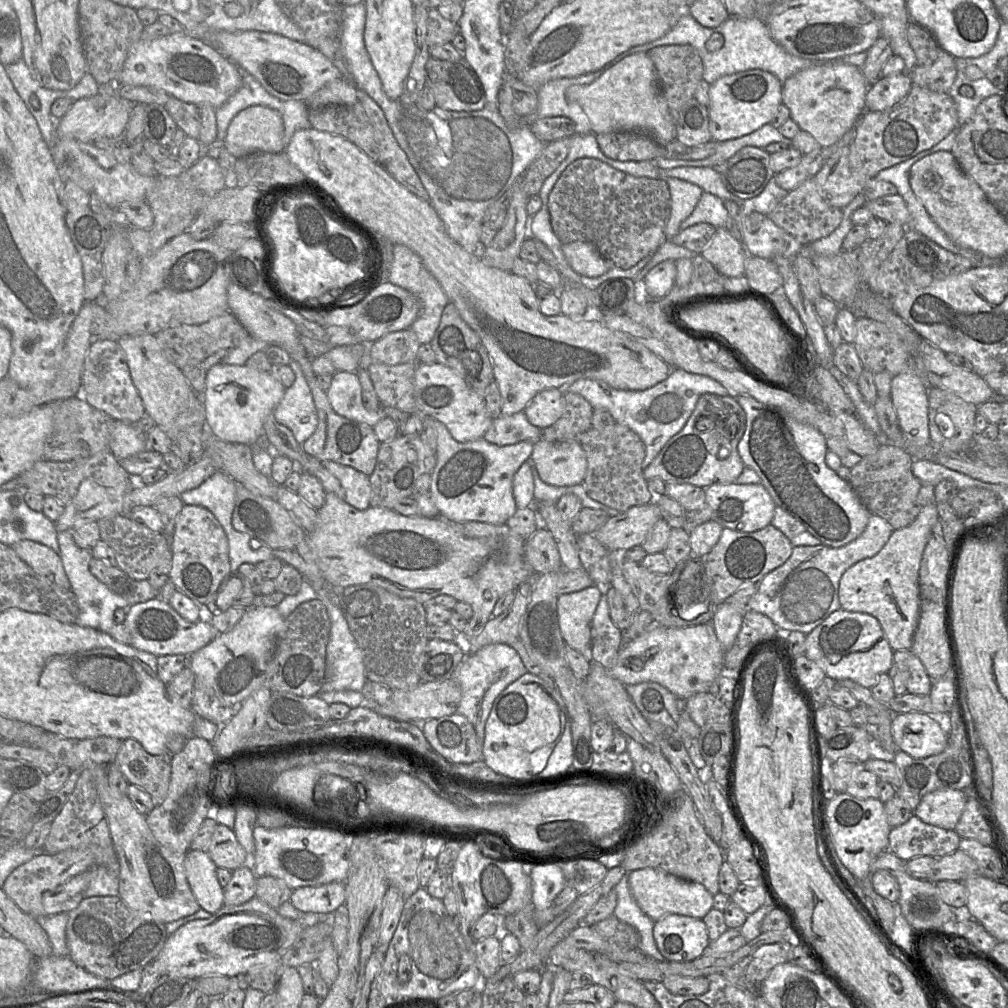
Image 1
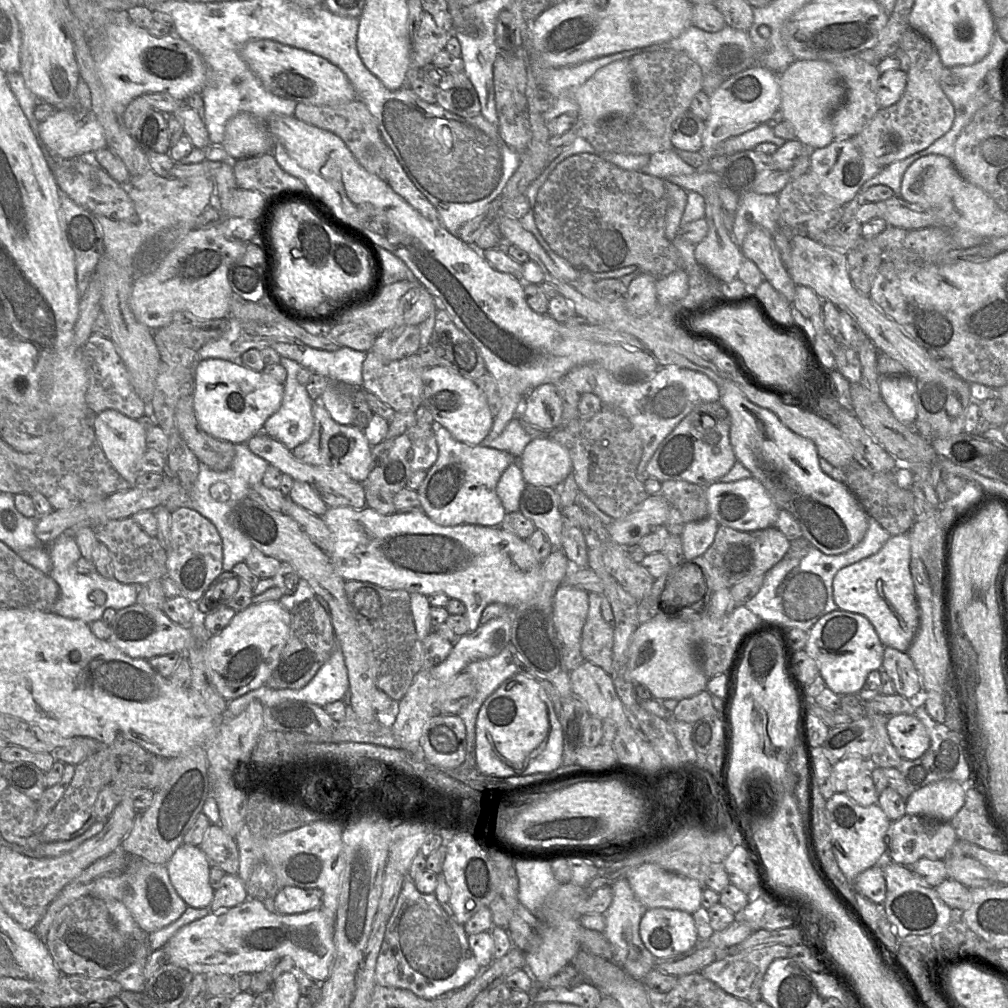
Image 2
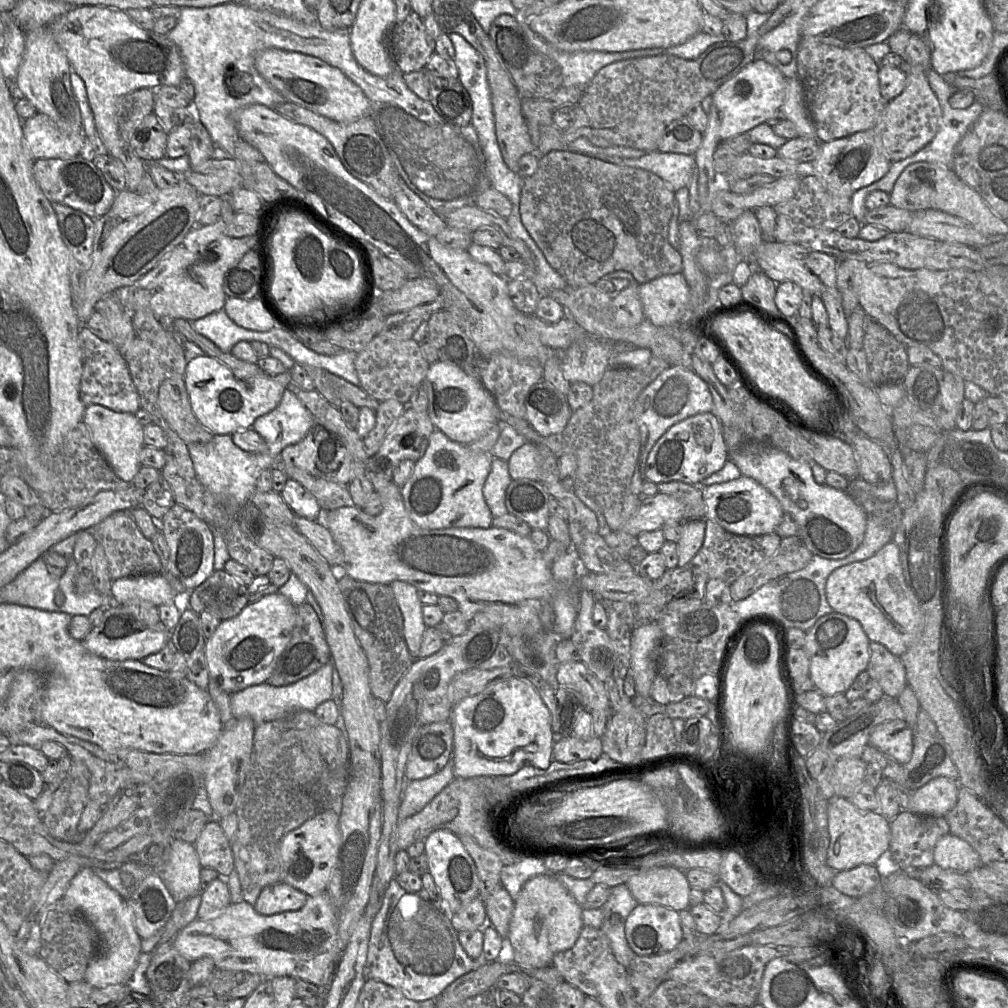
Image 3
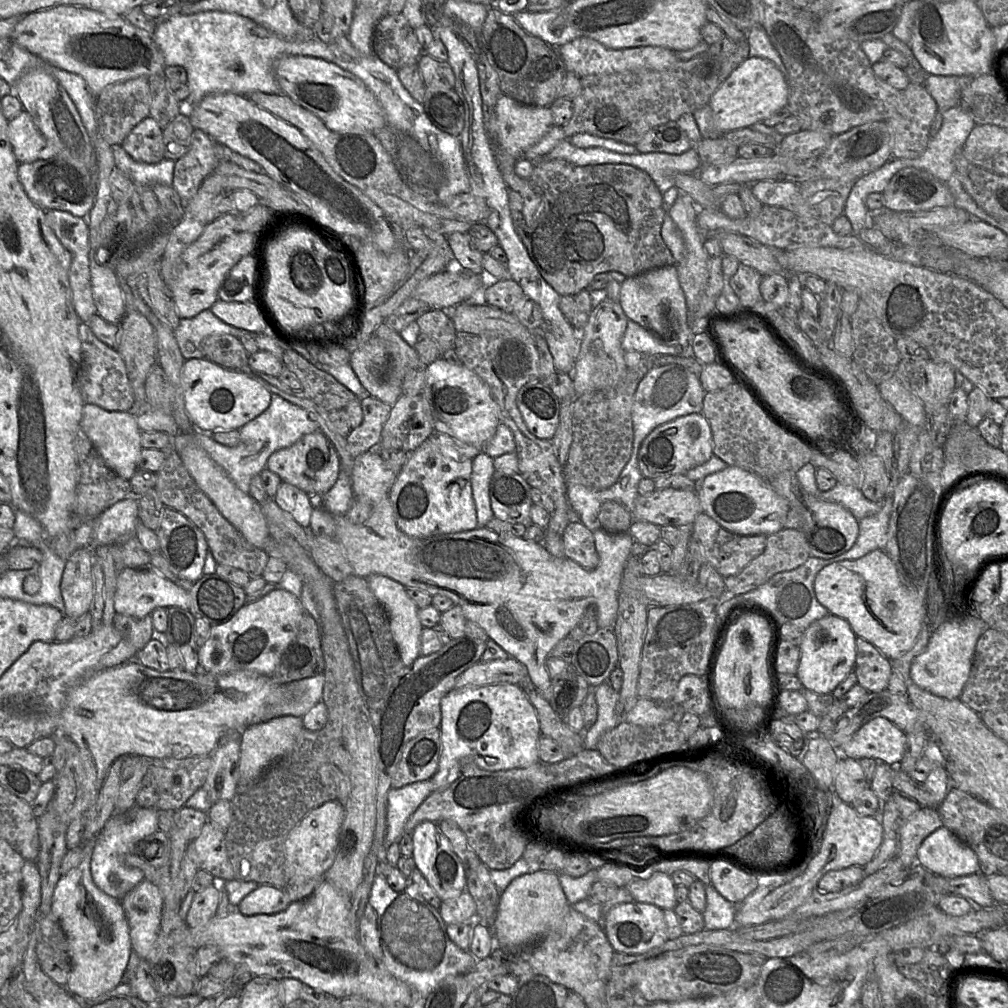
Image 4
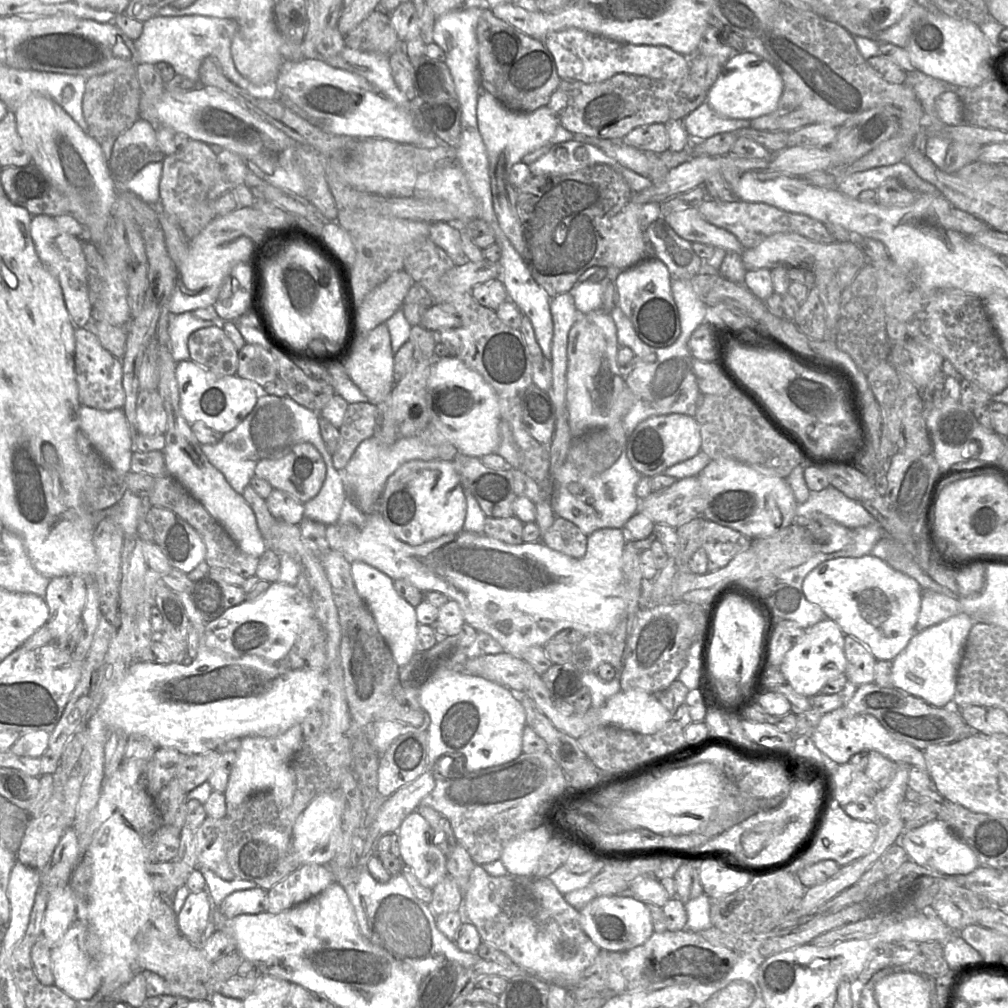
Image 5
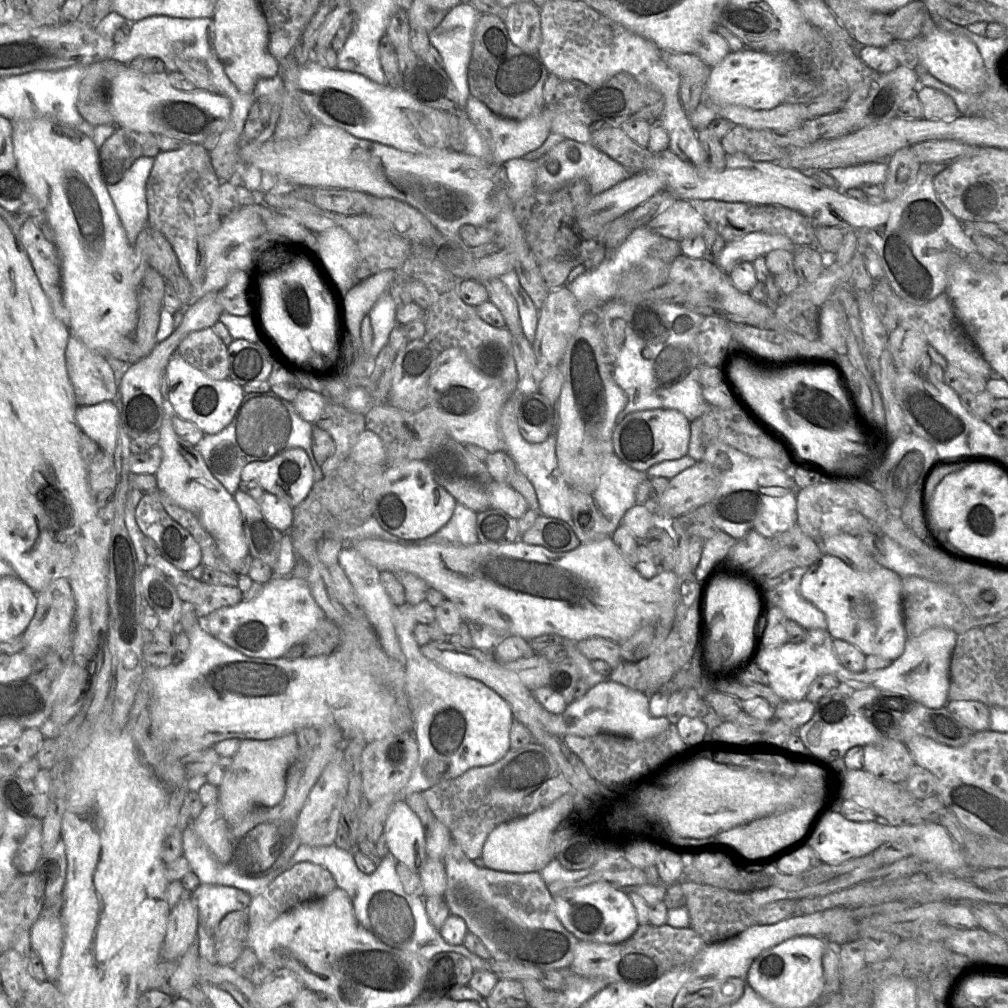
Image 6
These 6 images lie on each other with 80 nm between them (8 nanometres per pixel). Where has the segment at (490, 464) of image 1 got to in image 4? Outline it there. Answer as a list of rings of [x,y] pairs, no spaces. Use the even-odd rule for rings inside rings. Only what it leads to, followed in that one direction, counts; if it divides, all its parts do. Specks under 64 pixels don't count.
[[[428,438],[409,455],[408,460],[397,474],[389,491],[393,513],[398,528],[414,538],[435,534],[456,533],[478,528],[477,513],[472,493],[472,460],[456,461],[444,456]]]

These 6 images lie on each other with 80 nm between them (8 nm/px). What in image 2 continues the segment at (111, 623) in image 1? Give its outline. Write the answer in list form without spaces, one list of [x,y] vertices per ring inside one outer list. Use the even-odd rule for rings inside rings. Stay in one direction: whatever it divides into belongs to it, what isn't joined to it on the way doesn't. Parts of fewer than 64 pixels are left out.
[[[62,535],[48,545],[48,554],[52,561],[52,577],[59,586],[60,596],[51,612],[63,617],[82,620],[87,624],[102,619],[106,609],[124,609],[136,604],[141,585],[123,584],[113,578],[104,578],[98,573],[82,574],[77,572],[77,561],[82,558],[73,535]]]

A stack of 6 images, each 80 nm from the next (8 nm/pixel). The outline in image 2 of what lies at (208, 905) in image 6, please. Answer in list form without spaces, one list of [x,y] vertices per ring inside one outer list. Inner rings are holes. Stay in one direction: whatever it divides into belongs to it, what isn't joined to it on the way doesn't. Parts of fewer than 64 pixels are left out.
[[[284,886],[273,899],[273,910],[281,914],[298,914],[323,905],[324,892],[318,888]]]

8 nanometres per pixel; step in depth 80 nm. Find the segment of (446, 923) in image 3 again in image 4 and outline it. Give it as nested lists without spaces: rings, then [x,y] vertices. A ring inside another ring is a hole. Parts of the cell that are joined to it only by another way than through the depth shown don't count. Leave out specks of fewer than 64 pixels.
[[[376,875],[358,923],[359,940],[365,950],[409,985],[417,997],[427,996],[443,979],[463,973],[478,962],[450,939],[439,910],[424,899],[412,880],[404,890],[396,891],[382,875]]]

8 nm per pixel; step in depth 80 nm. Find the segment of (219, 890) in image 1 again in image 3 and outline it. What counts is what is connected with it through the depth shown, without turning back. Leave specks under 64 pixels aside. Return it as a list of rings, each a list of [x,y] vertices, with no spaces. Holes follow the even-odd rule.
[[[173,838],[168,861],[163,869],[154,869],[164,879],[177,902],[202,892],[202,866],[194,844]]]

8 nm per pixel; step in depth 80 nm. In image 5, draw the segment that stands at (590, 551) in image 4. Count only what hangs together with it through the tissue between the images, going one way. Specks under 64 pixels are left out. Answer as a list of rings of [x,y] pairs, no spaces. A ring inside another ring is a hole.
[[[556,517],[551,527],[542,533],[540,542],[570,557],[583,558],[587,551],[588,536],[569,520]]]

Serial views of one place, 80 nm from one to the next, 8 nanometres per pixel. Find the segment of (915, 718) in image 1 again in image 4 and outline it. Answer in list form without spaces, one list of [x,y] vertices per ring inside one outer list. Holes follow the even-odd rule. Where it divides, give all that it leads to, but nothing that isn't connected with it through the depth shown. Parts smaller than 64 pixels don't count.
[[[876,717],[864,724],[837,750],[842,757],[856,760],[875,758],[886,764],[901,764],[907,734],[889,719]]]

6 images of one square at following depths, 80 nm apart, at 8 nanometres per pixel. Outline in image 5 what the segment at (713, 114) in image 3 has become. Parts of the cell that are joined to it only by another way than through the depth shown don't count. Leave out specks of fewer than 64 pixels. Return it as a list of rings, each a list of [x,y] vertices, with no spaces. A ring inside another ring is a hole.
[[[735,52],[723,65],[711,87],[707,102],[726,118],[751,120],[774,112],[783,93],[783,80],[775,64],[747,52]]]

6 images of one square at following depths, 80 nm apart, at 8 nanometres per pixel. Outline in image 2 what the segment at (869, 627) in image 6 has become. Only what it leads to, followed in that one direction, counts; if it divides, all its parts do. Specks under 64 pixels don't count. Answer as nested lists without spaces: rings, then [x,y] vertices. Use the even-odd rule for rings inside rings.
[[[908,532],[894,535],[876,554],[840,569],[833,579],[833,598],[838,608],[865,616],[874,626],[883,645],[901,652],[909,649],[919,626],[919,608],[910,570],[910,559]]]

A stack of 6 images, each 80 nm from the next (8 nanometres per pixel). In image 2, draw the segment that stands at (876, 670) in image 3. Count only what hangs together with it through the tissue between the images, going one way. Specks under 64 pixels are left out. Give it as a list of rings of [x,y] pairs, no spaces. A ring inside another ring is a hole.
[[[886,646],[881,670],[892,679],[896,694],[908,699],[920,697],[922,693],[920,675],[907,651],[901,652]]]

